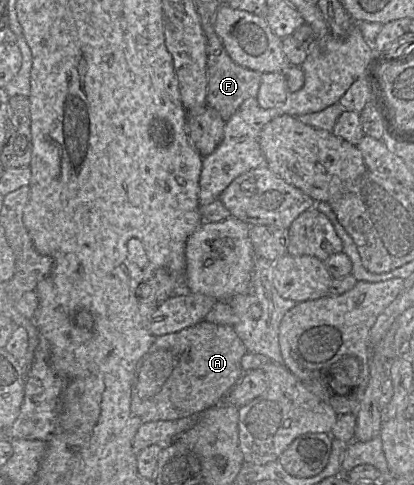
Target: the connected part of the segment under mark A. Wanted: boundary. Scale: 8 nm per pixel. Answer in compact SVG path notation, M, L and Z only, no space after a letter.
M207 320L175 333L155 338L146 354L138 362L131 384L131 411L143 423L175 420L199 415L224 401L226 395L243 375L241 358L246 353L242 340L230 325Z

